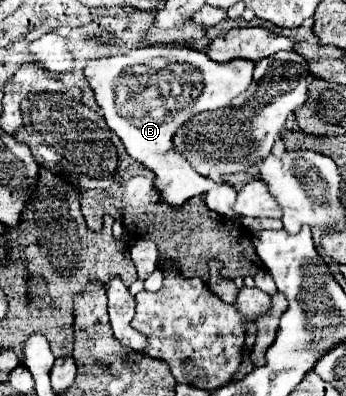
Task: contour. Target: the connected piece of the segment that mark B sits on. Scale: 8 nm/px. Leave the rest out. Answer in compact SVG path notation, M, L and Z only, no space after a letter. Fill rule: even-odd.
M155 44L93 60L83 68L83 74L107 126L121 138L129 156L155 174L155 188L165 198L165 204L183 206L193 196L205 196L209 210L235 220L233 204L237 192L227 184L215 184L199 176L185 156L173 150L173 134L191 116L229 106L251 84L253 68L255 62L245 58L219 64L209 60L205 52L193 48Z

